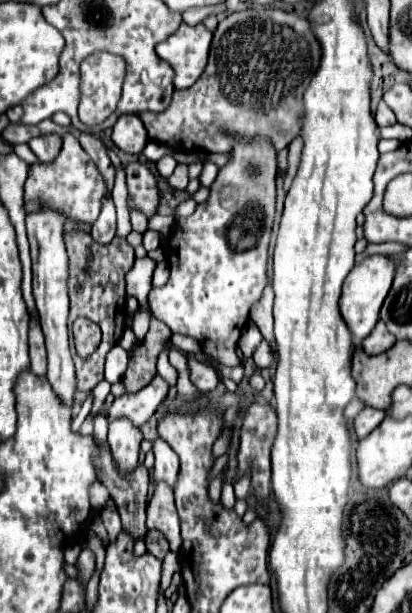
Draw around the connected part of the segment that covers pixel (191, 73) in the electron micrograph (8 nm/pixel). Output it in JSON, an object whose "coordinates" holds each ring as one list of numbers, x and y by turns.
{"coordinates":[[182,22,172,36,156,46,156,54,174,70,174,88,188,88,198,80,208,60,210,40,212,32,204,24,188,26]]}

